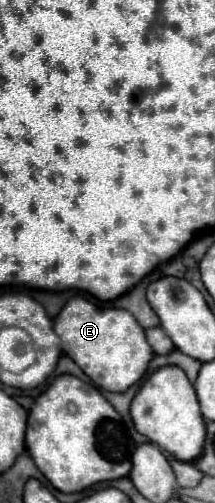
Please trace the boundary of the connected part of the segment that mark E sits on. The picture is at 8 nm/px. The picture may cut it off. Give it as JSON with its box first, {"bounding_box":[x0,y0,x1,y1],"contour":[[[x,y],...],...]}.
{"bounding_box":[54,298,154,392],"contour":[[[72,298],[54,318],[54,332],[60,336],[60,346],[82,372],[98,386],[110,392],[124,392],[136,384],[154,356],[146,342],[144,328],[134,320],[128,310],[122,308],[98,308],[86,298]]]}

